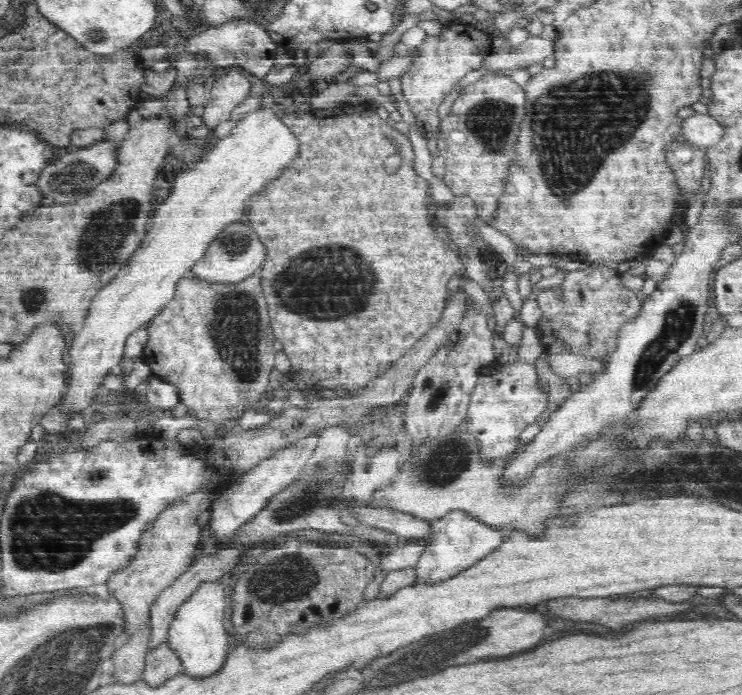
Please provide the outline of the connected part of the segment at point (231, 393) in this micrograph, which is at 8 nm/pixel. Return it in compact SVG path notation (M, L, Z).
M188 272L176 284L173 300L150 321L146 331L149 340L142 359L152 374L176 387L179 402L188 407L187 416L200 420L201 428L205 422L213 422L230 432L248 404L264 401L277 351L273 349L275 337L258 277L230 285L198 281Z

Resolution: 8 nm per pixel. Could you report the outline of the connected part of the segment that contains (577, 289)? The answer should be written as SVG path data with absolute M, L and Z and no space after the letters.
M590 266L586 270L569 272L562 285L562 299L555 297L553 291L544 290L536 296L542 317L535 329L549 355L582 353L602 361L617 345L620 327L640 310L636 293L609 267Z

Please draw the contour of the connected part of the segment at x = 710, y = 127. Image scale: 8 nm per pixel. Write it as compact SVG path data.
M696 113L685 119L684 137L696 148L708 148L722 137L722 126L708 114Z

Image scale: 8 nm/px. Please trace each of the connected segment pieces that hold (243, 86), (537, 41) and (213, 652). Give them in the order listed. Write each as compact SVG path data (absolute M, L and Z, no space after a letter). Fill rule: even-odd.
M232 70L226 73L226 76L222 75L217 80L210 81L208 93L210 99L204 104L201 117L210 128L214 129L218 124L230 120L232 110L249 97L250 82L242 72Z
M505 35L493 36L490 39L490 49L484 57L480 68L467 72L456 86L466 90L470 84L481 79L485 74L494 72L509 73L511 70L522 68L536 63L542 63L547 56L554 56L555 41L530 35L519 45L510 45Z
M220 579L210 580L210 582L200 582L200 586L196 588L196 592L191 594L182 606L179 606L177 613L173 616L170 623L167 642L173 652L179 656L184 675L196 679L208 679L208 676L215 676L223 668L230 648L230 631L226 628L225 608L224 585L220 583Z

